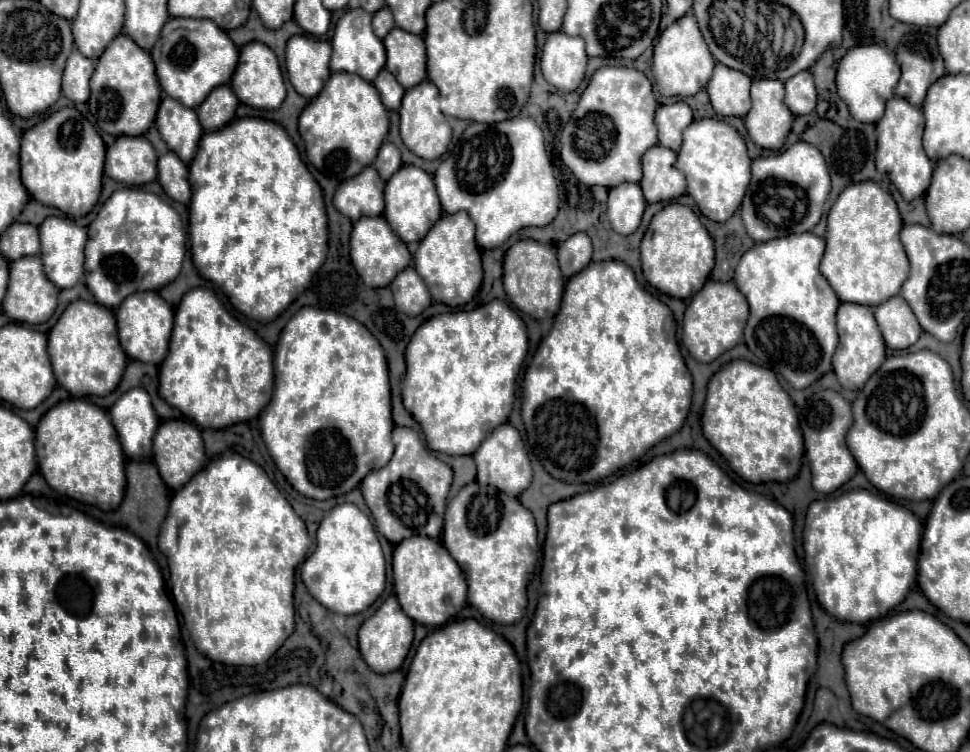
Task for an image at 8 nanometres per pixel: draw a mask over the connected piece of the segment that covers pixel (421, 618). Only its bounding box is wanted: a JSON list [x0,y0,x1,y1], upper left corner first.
[392,535,466,627]

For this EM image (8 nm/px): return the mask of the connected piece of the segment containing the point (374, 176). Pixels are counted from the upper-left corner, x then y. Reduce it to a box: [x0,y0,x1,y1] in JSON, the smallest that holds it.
[334,167,384,221]

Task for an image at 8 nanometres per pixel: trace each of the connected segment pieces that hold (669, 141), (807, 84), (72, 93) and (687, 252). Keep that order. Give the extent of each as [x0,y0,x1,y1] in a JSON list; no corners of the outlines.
[[654,101,692,151],[786,71,816,115],[62,49,94,103],[640,203,714,299]]

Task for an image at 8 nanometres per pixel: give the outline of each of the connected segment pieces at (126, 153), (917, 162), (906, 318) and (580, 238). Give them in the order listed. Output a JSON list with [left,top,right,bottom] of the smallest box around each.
[[104,137,156,185],[876,97,932,201],[874,295,922,349],[558,233,592,277]]

